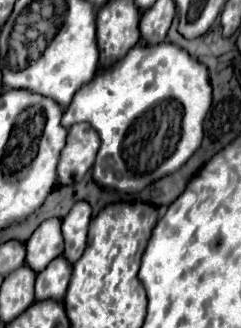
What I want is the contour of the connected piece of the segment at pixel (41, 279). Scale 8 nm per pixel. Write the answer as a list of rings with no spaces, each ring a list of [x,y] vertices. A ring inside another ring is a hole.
[[[56,258],[48,264],[44,272],[36,276],[36,300],[54,300],[62,302],[66,296],[66,288],[70,284],[72,266],[66,262],[66,258]]]

